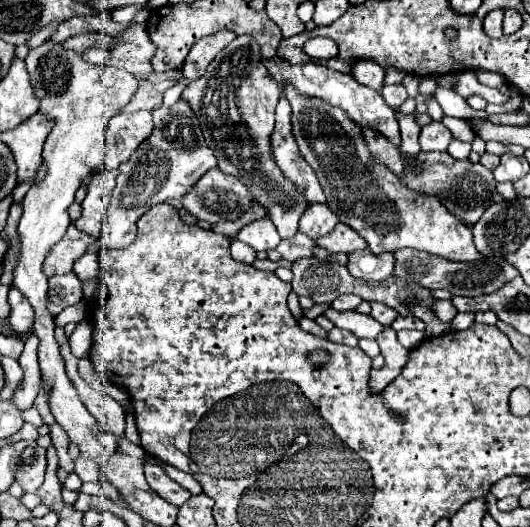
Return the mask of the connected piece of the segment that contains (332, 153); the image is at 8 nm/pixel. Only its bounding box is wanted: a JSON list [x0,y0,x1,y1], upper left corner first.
[284,88,484,262]

